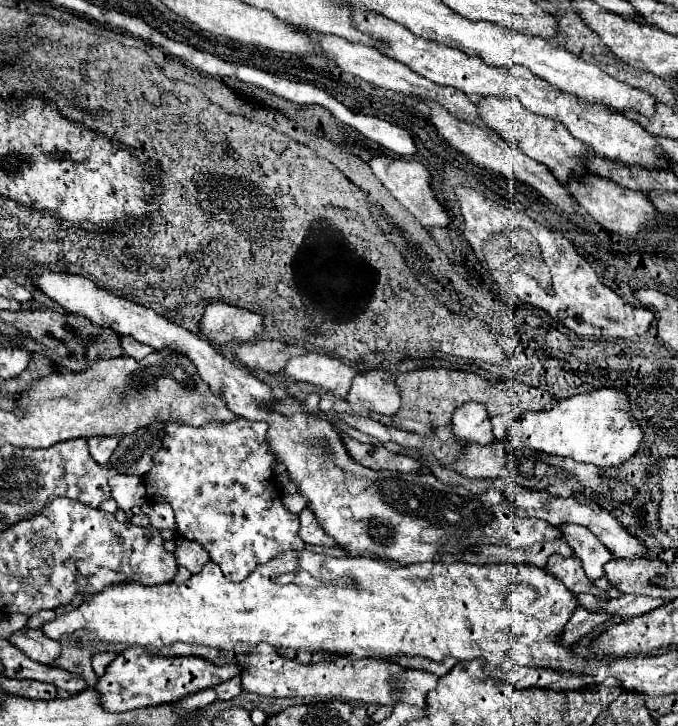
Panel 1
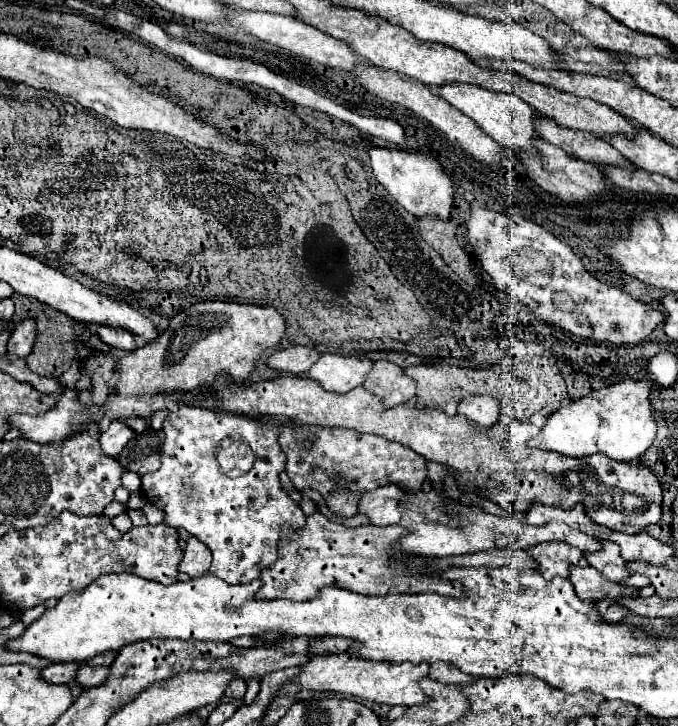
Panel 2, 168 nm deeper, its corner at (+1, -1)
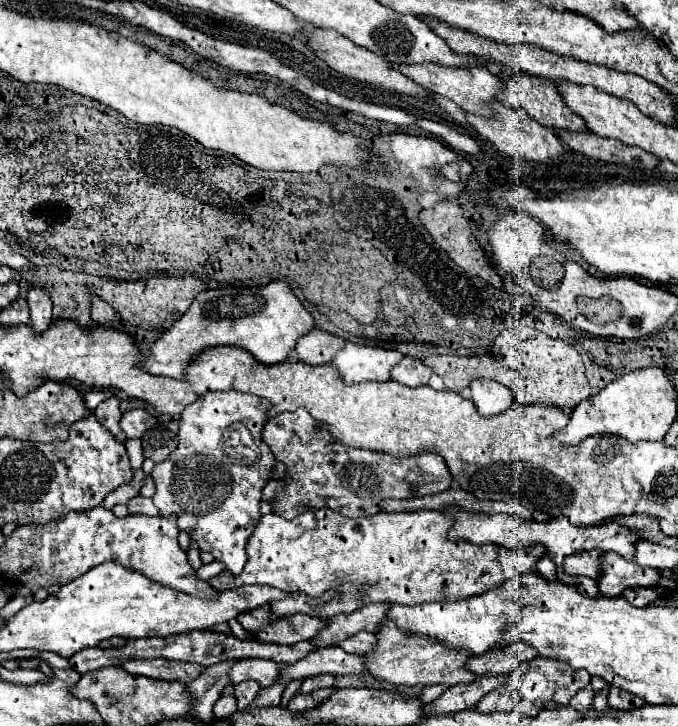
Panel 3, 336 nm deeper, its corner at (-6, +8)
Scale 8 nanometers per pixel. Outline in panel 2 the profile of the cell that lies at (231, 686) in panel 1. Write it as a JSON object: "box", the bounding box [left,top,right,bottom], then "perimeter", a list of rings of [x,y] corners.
{"box":[224,677,246,699],"perimeter":[[[238,677],[234,681],[230,681],[228,687],[226,687],[226,691],[224,691],[224,695],[226,697],[232,697],[232,699],[242,699],[244,693],[246,693],[246,683],[240,681]]]}

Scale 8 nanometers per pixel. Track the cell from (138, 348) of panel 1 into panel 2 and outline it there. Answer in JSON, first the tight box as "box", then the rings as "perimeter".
{"box":[98,325,138,351],"perimeter":[[[100,325],[98,327],[98,337],[104,343],[108,343],[110,347],[116,347],[116,349],[122,349],[122,351],[134,351],[134,349],[138,349],[138,343],[134,341],[134,335],[124,331],[124,329],[112,329],[112,327]]]}

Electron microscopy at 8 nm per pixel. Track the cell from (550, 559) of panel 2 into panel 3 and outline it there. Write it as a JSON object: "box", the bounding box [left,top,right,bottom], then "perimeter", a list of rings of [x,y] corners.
{"box":[563,550,601,578],"perimeter":[[[591,550],[591,552],[575,552],[571,556],[567,556],[567,560],[563,562],[563,568],[567,574],[571,576],[589,576],[589,578],[599,578],[601,576],[601,554],[599,550]]]}

